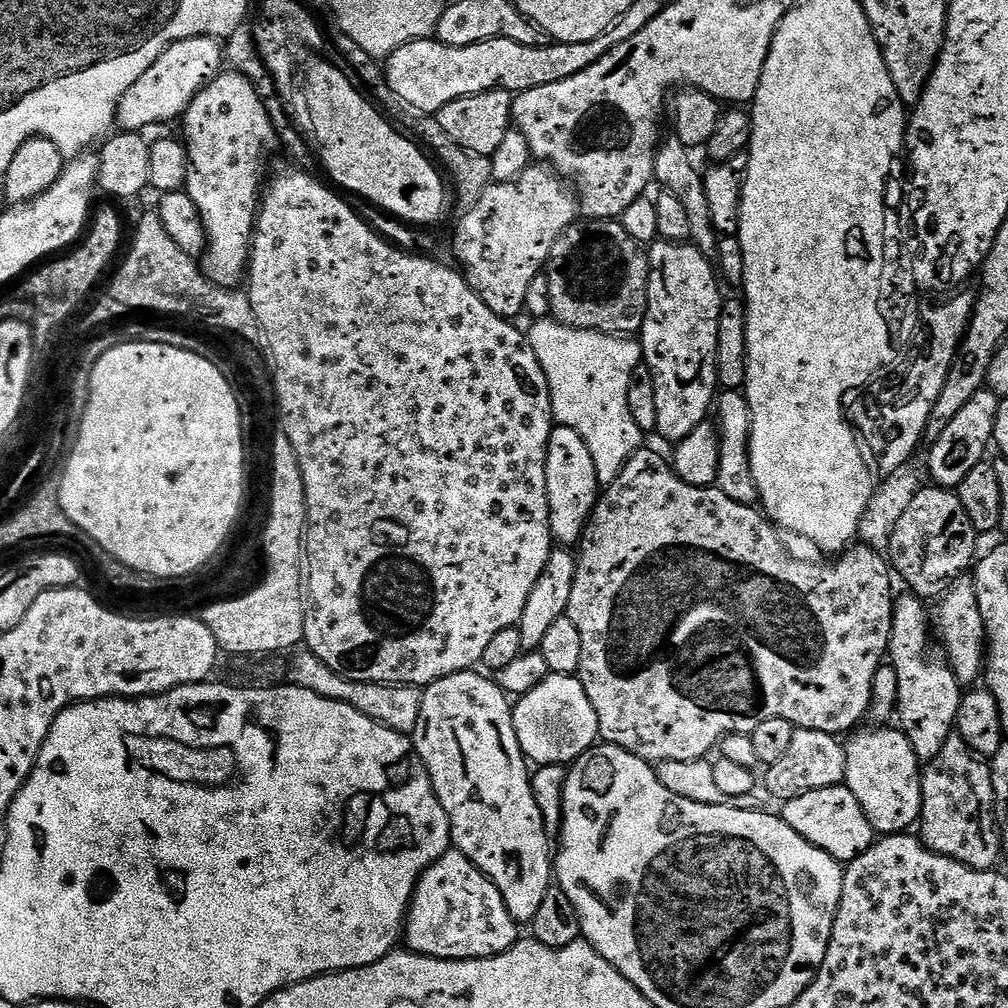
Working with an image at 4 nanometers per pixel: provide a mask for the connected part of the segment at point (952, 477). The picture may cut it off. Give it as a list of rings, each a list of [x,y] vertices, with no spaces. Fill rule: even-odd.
[[[982,390],[962,406],[962,411],[950,421],[950,426],[942,430],[938,439],[931,441],[932,449],[928,452],[928,472],[932,475],[931,483],[933,485],[959,489],[962,478],[974,470],[985,459],[988,452],[988,444],[993,443],[994,433],[996,430],[996,419],[1000,409],[1001,397],[995,392]]]

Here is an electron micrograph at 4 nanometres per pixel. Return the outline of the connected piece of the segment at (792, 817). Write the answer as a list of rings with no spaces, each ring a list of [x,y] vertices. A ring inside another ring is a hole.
[[[847,786],[810,790],[798,798],[787,801],[783,808],[782,819],[790,826],[790,830],[794,830],[802,838],[806,838],[806,842],[841,862],[858,858],[874,843],[870,822],[862,806],[858,806],[858,798],[854,798],[854,794]]]

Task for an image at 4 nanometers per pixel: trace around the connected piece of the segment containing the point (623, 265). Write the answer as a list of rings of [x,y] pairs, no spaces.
[[[585,219],[567,228],[558,238],[558,242],[554,242],[546,265],[546,275],[550,282],[551,315],[559,324],[595,332],[639,333],[648,305],[648,252],[645,245],[626,234],[619,219]]]

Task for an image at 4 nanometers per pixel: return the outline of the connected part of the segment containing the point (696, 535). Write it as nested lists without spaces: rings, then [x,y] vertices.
[[[642,446],[642,447],[641,447],[641,448],[639,448],[639,450],[637,450],[637,452],[636,452],[636,453],[635,453],[635,454],[633,454],[633,456],[632,456],[632,457],[631,457],[631,458],[630,458],[630,459],[628,459],[628,461],[627,461],[627,462],[626,462],[626,466],[625,466],[625,467],[624,467],[624,468],[623,468],[623,469],[622,469],[622,471],[621,471],[621,472],[620,472],[620,473],[619,473],[619,474],[618,474],[618,478],[617,478],[617,479],[616,479],[616,481],[615,481],[615,482],[613,482],[613,483],[612,483],[612,484],[610,484],[610,485],[607,485],[607,487],[605,487],[605,488],[604,488],[604,489],[603,489],[603,491],[601,491],[601,492],[600,492],[600,493],[599,493],[599,496],[598,496],[598,499],[597,499],[597,502],[596,502],[596,509],[594,509],[594,510],[593,510],[593,511],[592,511],[592,516],[591,516],[591,517],[590,517],[590,518],[589,518],[589,519],[588,519],[588,525],[587,525],[587,526],[586,526],[586,527],[584,527],[584,535],[583,535],[583,536],[581,536],[581,537],[580,537],[580,539],[579,539],[579,541],[578,541],[578,549],[579,549],[579,548],[580,548],[580,552],[579,552],[579,551],[578,551],[578,555],[577,555],[577,556],[576,556],[576,573],[575,573],[575,574],[574,574],[574,590],[570,590],[570,602],[569,602],[569,603],[568,603],[568,610],[567,610],[567,613],[566,613],[566,614],[567,614],[567,615],[568,615],[568,617],[569,617],[569,618],[570,618],[570,622],[574,622],[574,626],[578,626],[578,634],[582,634],[582,662],[581,662],[581,663],[580,663],[580,670],[579,670],[579,673],[578,673],[578,675],[579,675],[579,677],[580,677],[580,681],[581,681],[581,682],[582,682],[582,686],[583,686],[583,687],[584,687],[584,689],[585,689],[585,690],[586,690],[586,698],[590,698],[590,706],[594,706],[594,714],[598,714],[598,730],[599,730],[599,731],[600,731],[600,734],[599,734],[599,739],[600,739],[600,740],[601,740],[601,741],[603,741],[603,743],[605,743],[605,744],[613,744],[613,745],[614,745],[614,746],[618,746],[618,747],[619,747],[619,748],[621,748],[621,749],[622,749],[622,750],[630,750],[630,754],[634,754],[634,755],[635,755],[635,756],[637,756],[637,757],[638,757],[638,758],[642,758],[642,759],[643,759],[643,760],[647,760],[647,761],[649,761],[649,762],[651,762],[651,763],[652,763],[652,764],[653,764],[653,765],[658,765],[658,764],[661,764],[661,763],[662,763],[662,762],[690,762],[690,761],[691,761],[691,760],[702,760],[702,759],[705,759],[705,757],[707,757],[707,756],[708,756],[708,755],[709,755],[709,754],[708,754],[708,753],[707,753],[707,752],[708,752],[708,751],[710,751],[710,750],[711,750],[711,748],[712,748],[712,751],[713,751],[713,748],[714,748],[714,746],[716,746],[716,745],[719,745],[719,743],[720,743],[720,741],[721,741],[721,740],[723,740],[723,739],[724,739],[724,737],[725,737],[725,736],[729,736],[729,735],[730,735],[730,734],[742,734],[742,735],[743,735],[743,736],[747,736],[747,735],[749,735],[749,734],[750,734],[750,733],[752,733],[752,731],[753,731],[753,730],[755,730],[755,729],[756,729],[756,728],[757,728],[757,727],[758,727],[758,726],[759,726],[759,725],[760,725],[760,723],[761,723],[761,722],[767,722],[767,720],[769,720],[769,718],[786,718],[786,722],[790,722],[790,723],[791,723],[791,724],[792,724],[792,725],[794,725],[794,726],[795,726],[795,728],[796,728],[796,729],[798,729],[798,728],[805,728],[805,729],[806,729],[806,730],[822,730],[822,731],[823,731],[823,732],[825,732],[825,733],[826,733],[826,734],[830,734],[830,735],[831,735],[831,736],[835,736],[835,737],[839,737],[839,736],[840,736],[840,735],[841,735],[841,733],[840,733],[840,732],[844,732],[844,733],[843,733],[843,734],[848,734],[848,733],[851,733],[851,732],[852,732],[852,731],[853,731],[853,729],[855,729],[855,728],[856,728],[856,727],[857,727],[857,725],[859,725],[859,724],[860,724],[860,723],[861,723],[861,721],[860,721],[860,722],[859,722],[859,720],[860,720],[860,719],[862,719],[862,718],[863,718],[863,719],[865,719],[865,717],[867,717],[867,716],[868,716],[868,708],[869,708],[869,706],[870,706],[870,705],[871,705],[871,704],[872,704],[872,691],[873,691],[873,690],[874,690],[874,674],[878,674],[878,670],[879,670],[879,669],[880,669],[880,665],[881,665],[881,664],[883,664],[883,663],[885,663],[885,660],[886,660],[886,657],[887,657],[887,655],[888,655],[888,643],[889,643],[889,642],[890,642],[890,638],[891,638],[891,637],[892,637],[892,610],[893,610],[893,607],[894,607],[894,595],[893,595],[893,596],[892,596],[892,580],[893,580],[893,581],[894,581],[894,572],[893,572],[893,569],[892,569],[892,568],[891,568],[891,567],[890,567],[890,564],[889,564],[889,561],[888,561],[888,560],[887,560],[887,559],[886,559],[886,556],[885,556],[885,553],[884,553],[884,552],[883,552],[883,551],[880,551],[880,552],[875,552],[875,550],[874,550],[874,549],[872,549],[872,548],[867,548],[867,546],[866,546],[866,545],[864,545],[864,544],[860,544],[860,543],[857,543],[857,544],[856,544],[856,545],[855,545],[855,546],[852,546],[852,547],[849,547],[849,548],[848,548],[848,549],[847,549],[847,551],[845,551],[845,552],[844,552],[844,553],[843,553],[843,555],[841,555],[841,556],[840,556],[840,557],[839,557],[839,558],[836,558],[836,559],[833,559],[833,560],[836,560],[836,561],[834,561],[834,562],[833,562],[833,564],[811,564],[811,562],[810,562],[810,561],[808,561],[808,560],[795,560],[795,558],[794,558],[794,557],[792,557],[792,556],[791,556],[791,554],[790,554],[790,553],[788,553],[788,552],[787,552],[787,550],[786,550],[786,549],[784,549],[784,544],[783,544],[783,542],[782,542],[782,541],[780,541],[780,536],[779,536],[779,535],[780,535],[780,536],[781,536],[781,533],[780,533],[780,532],[779,532],[779,531],[778,531],[778,529],[777,529],[777,527],[776,527],[776,525],[775,525],[775,524],[773,524],[773,523],[772,523],[772,521],[771,521],[771,520],[769,520],[769,519],[768,519],[768,517],[767,517],[767,516],[765,516],[765,515],[764,515],[764,513],[763,513],[763,511],[761,511],[761,509],[760,509],[760,508],[759,508],[759,507],[756,507],[756,506],[753,506],[753,505],[750,505],[750,504],[743,504],[743,503],[742,503],[742,502],[734,502],[734,498],[726,498],[726,494],[725,494],[725,493],[724,493],[724,491],[722,491],[722,490],[721,490],[721,489],[720,489],[720,488],[719,488],[719,486],[713,486],[713,487],[711,487],[711,488],[703,488],[703,487],[702,487],[702,486],[690,486],[690,482],[682,482],[682,478],[678,478],[678,477],[677,477],[677,476],[676,476],[676,473],[675,473],[675,472],[673,472],[673,470],[672,470],[672,465],[671,465],[671,463],[669,463],[669,461],[668,461],[668,460],[667,460],[667,459],[665,459],[665,457],[664,457],[664,460],[663,460],[663,458],[662,458],[662,457],[660,457],[660,456],[659,456],[659,454],[658,454],[658,453],[656,453],[656,452],[651,452],[651,450],[650,450],[650,449],[648,449],[648,446]]]

